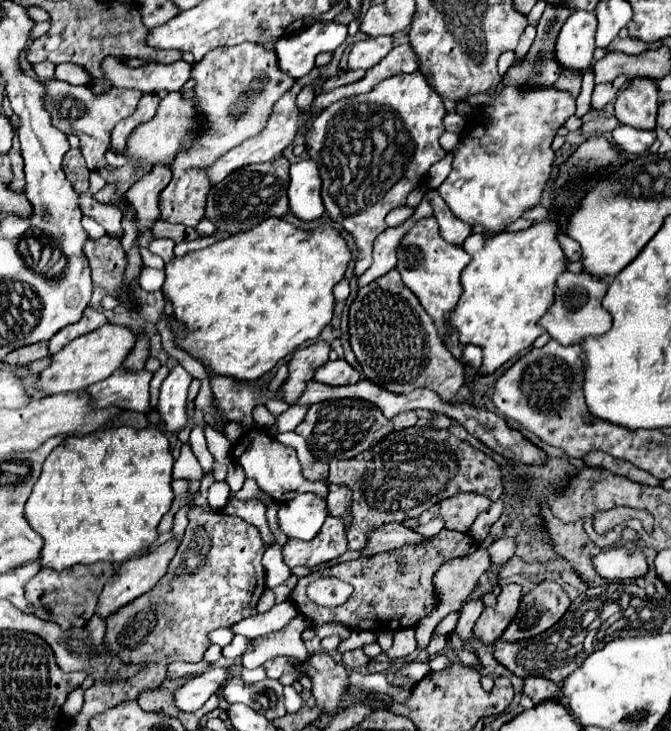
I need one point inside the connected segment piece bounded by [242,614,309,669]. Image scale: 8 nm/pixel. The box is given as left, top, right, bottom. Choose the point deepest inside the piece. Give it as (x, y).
(288, 642)

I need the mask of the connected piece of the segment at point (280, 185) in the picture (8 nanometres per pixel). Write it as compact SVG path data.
M283 154L263 164L251 164L247 168L239 168L239 172L231 172L227 180L215 184L209 190L205 218L209 218L217 226L217 232L223 238L237 232L245 232L257 226L261 218L283 216L289 210L287 188L289 188L289 160Z

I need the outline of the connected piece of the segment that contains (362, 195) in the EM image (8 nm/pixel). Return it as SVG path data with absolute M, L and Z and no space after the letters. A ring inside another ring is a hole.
M417 70L411 74L391 76L391 80L379 82L371 92L343 98L329 108L325 108L307 130L307 148L309 156L319 164L323 178L321 198L325 210L333 222L337 222L345 232L349 232L361 256L355 260L354 274L359 277L371 266L371 248L375 238L387 228L385 216L389 210L403 206L409 192L423 186L429 174L429 168L445 156L445 150L439 144L441 134L445 132L443 118L447 110L441 96L427 84L427 78Z

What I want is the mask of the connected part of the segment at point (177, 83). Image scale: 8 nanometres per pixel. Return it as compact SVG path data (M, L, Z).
M103 58L101 74L117 88L131 88L143 93L157 93L157 90L181 90L189 80L191 64L179 60L173 64L143 64L137 68L125 66L115 58Z

